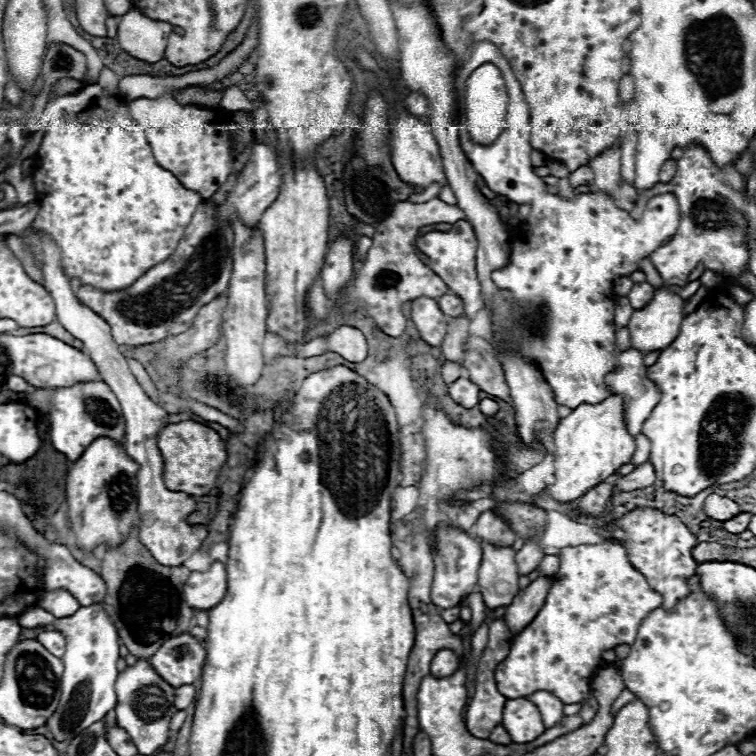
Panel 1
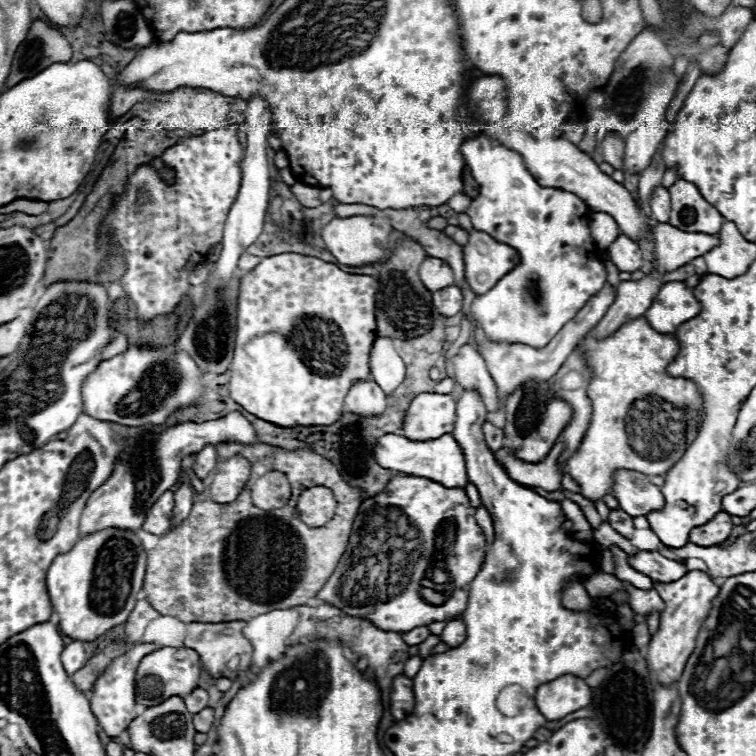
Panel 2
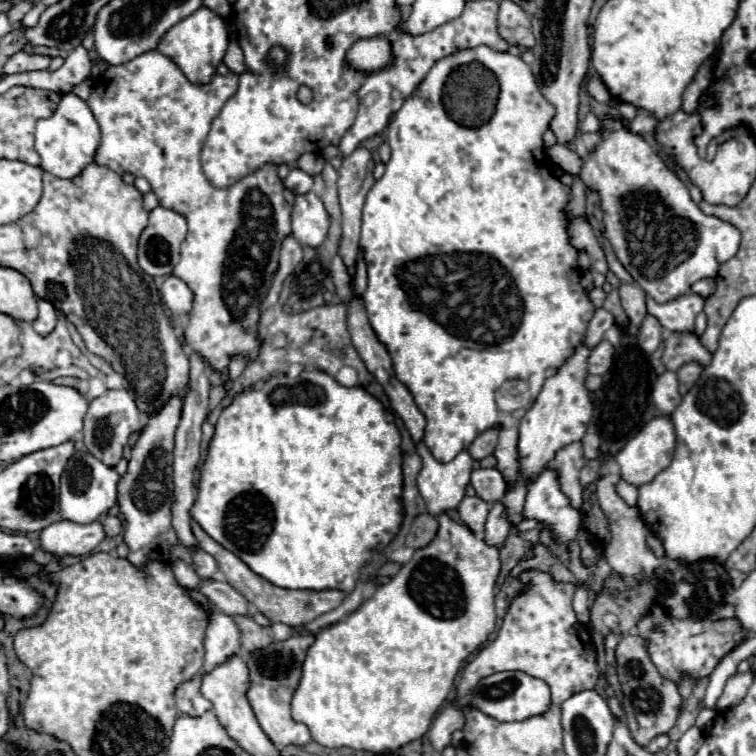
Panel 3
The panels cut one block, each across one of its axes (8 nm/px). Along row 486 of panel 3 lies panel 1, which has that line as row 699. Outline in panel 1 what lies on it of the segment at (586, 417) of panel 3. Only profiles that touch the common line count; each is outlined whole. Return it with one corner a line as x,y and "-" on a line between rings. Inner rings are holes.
526,698
506,700
502,726
510,734
514,744
526,744
544,734
544,722
540,718
540,710

